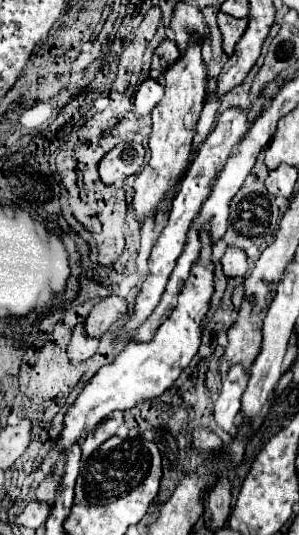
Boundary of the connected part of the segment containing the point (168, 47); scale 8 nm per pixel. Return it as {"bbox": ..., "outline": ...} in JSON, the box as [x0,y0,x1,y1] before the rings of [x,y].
{"bbox":[149,39,179,79],"outline":[[[163,39],[159,43],[159,47],[155,49],[155,53],[153,53],[153,61],[151,61],[149,75],[153,75],[153,79],[159,77],[159,73],[163,73],[165,67],[169,67],[169,63],[173,59],[177,59],[177,55],[179,55],[179,49],[177,49],[175,41],[173,39]]]}

